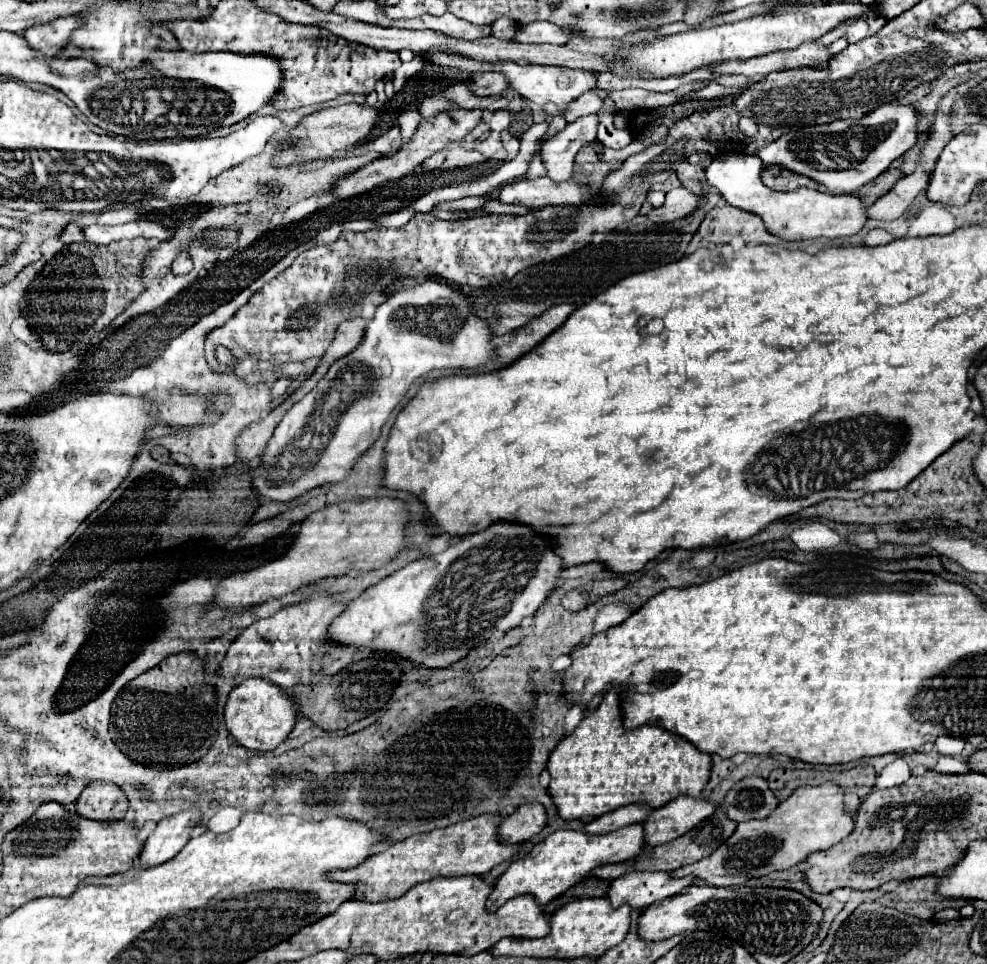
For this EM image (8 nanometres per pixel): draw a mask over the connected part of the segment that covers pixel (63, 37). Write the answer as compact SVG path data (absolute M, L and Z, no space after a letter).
M64 16L64 18L56 18L56 20L48 22L48 24L30 26L22 32L22 36L36 54L56 56L58 50L68 44L68 38L70 38L72 30L76 28L76 24L78 24L76 18Z

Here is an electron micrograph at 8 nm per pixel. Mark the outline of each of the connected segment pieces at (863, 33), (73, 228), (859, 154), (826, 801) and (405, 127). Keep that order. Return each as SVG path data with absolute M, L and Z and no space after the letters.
M856 20L856 22L848 28L848 32L846 32L846 38L848 38L850 44L860 42L860 40L864 40L864 38L868 38L868 36L870 36L870 32L868 32L868 24L866 24L864 20Z
M68 224L62 232L60 232L60 236L58 236L64 244L72 244L72 242L84 242L84 234L82 234L82 228L78 226L78 224Z
M890 102L884 106L878 106L876 110L864 114L864 118L858 120L834 120L830 124L818 124L818 126L804 126L802 130L790 130L782 138L770 142L768 146L756 148L756 156L764 162L764 166L782 166L786 170L792 170L794 174L808 176L820 186L828 188L828 192L834 194L852 194L860 190L860 186L866 186L874 178L878 178L884 170L890 168L890 164L900 158L906 150L910 150L918 142L918 124L922 114L902 102Z
M824 782L820 786L800 786L788 796L778 808L764 820L740 822L736 832L708 858L680 868L678 876L694 874L712 886L738 886L750 878L766 876L774 870L786 870L800 864L808 854L826 850L840 840L844 840L854 830L854 814L844 806L844 790L834 782Z
M418 102L412 104L410 108L404 108L404 112L398 118L398 126L400 126L400 132L402 132L402 144L408 144L412 140L412 134L416 132L416 126L420 122L416 108L418 108Z

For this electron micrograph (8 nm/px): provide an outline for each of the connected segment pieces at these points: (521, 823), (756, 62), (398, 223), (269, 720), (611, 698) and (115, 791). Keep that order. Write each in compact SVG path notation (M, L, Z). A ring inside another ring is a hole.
M530 802L530 804L518 806L514 814L502 820L498 838L508 844L524 842L536 836L546 824L548 824L546 808L540 802Z
M816 40L800 44L796 50L784 50L784 52L772 52L766 56L758 58L748 58L748 60L732 60L732 62L722 62L712 68L714 74L744 74L744 76L754 76L762 74L768 76L770 72L782 72L782 70L792 70L792 68L804 68L804 66L826 66L834 54L830 52L828 46L818 44Z
M406 207L398 210L398 212L380 216L378 223L381 228L400 228L414 215L415 212L409 207Z
M264 678L242 680L230 692L224 708L226 728L236 738L236 744L250 750L274 750L288 738L298 718L300 716L296 714L296 702L292 702L292 698L288 698L286 692L282 692L276 684Z
M614 686L600 706L584 716L584 720L578 724L578 728L564 736L556 750L550 754L548 760L548 772L550 772L550 786L548 792L558 808L558 814L564 820L572 818L598 818L606 812L612 812L620 806L628 806L632 802L648 802L652 808L660 808L666 802L674 800L680 794L688 796L700 796L702 788L706 786L710 778L712 768L712 756L706 752L700 752L694 744L688 740L670 734L656 726L642 726L636 730L624 728L624 716L622 716L622 698L620 698L620 686Z
M90 782L76 800L76 812L92 820L118 820L128 810L128 798L120 786Z

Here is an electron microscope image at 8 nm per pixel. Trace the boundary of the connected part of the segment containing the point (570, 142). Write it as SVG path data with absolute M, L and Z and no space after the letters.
M598 114L582 116L574 122L570 122L560 134L548 138L542 148L542 160L548 170L548 178L554 182L564 182L570 178L574 170L574 156L576 152L586 144L596 140L596 128L598 128Z

